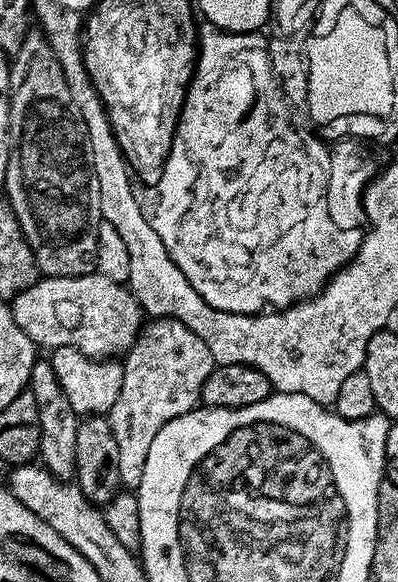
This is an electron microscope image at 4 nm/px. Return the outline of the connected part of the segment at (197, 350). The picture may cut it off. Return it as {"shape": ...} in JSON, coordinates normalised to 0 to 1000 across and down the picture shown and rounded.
{"shape":[[[384,546],[362,558],[332,598],[312,607],[309,624],[309,663],[269,720],[299,766],[304,830],[317,840],[342,842],[354,832],[359,801],[369,801],[369,773],[379,773],[389,746],[399,746],[420,725],[497,699],[510,656],[533,643],[540,620],[510,581],[460,560],[460,553]]]}

